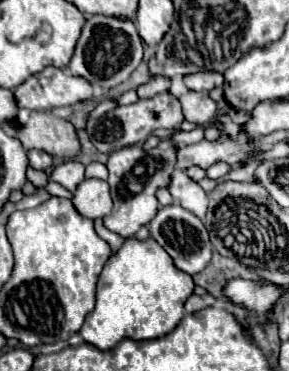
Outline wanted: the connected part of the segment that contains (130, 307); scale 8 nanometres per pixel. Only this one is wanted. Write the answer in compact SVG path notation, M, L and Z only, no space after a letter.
M127 238L99 276L95 310L85 320L81 338L99 350L111 350L125 338L155 340L167 336L181 322L185 300L193 294L193 288L191 276L177 270L169 254L165 254L151 238L145 242Z

